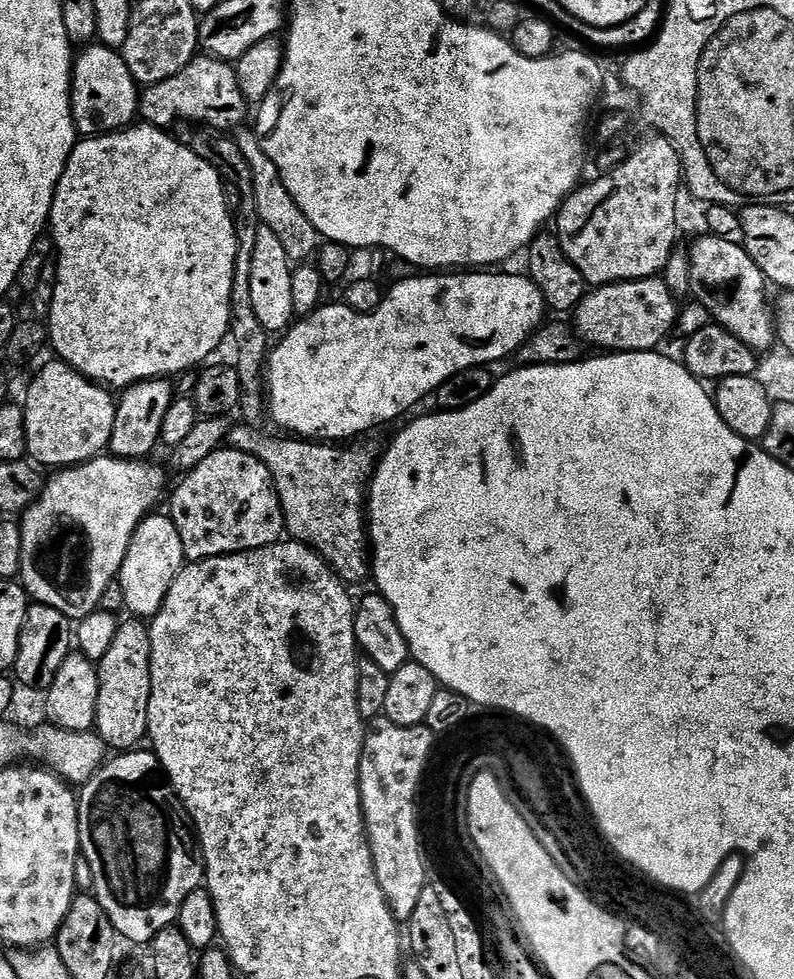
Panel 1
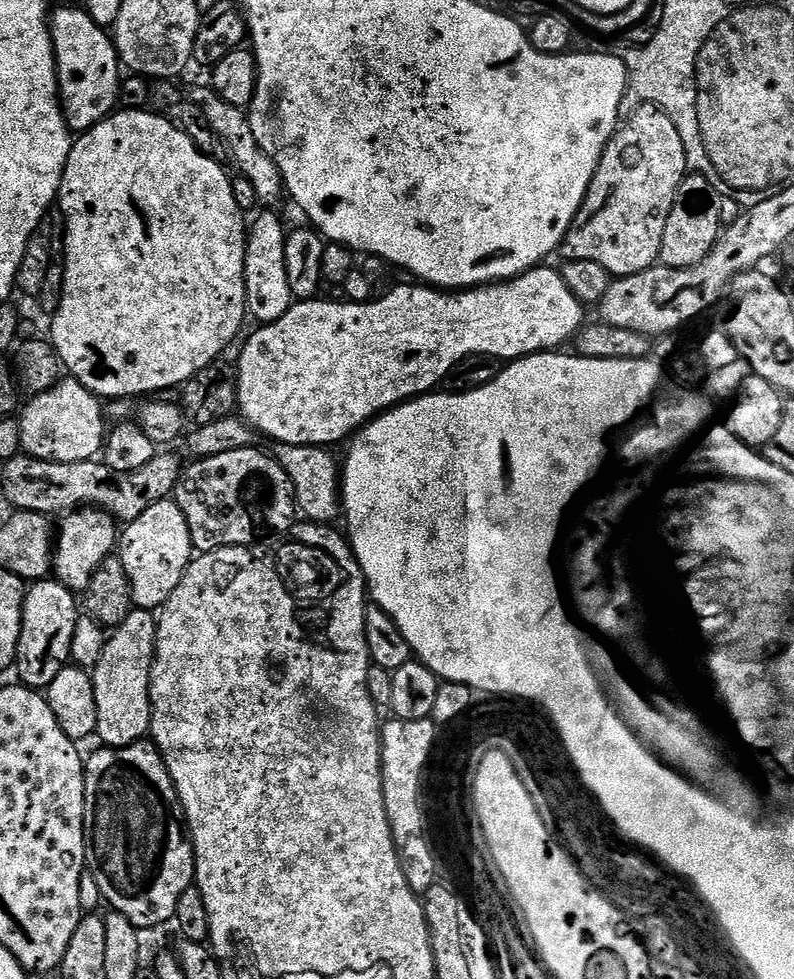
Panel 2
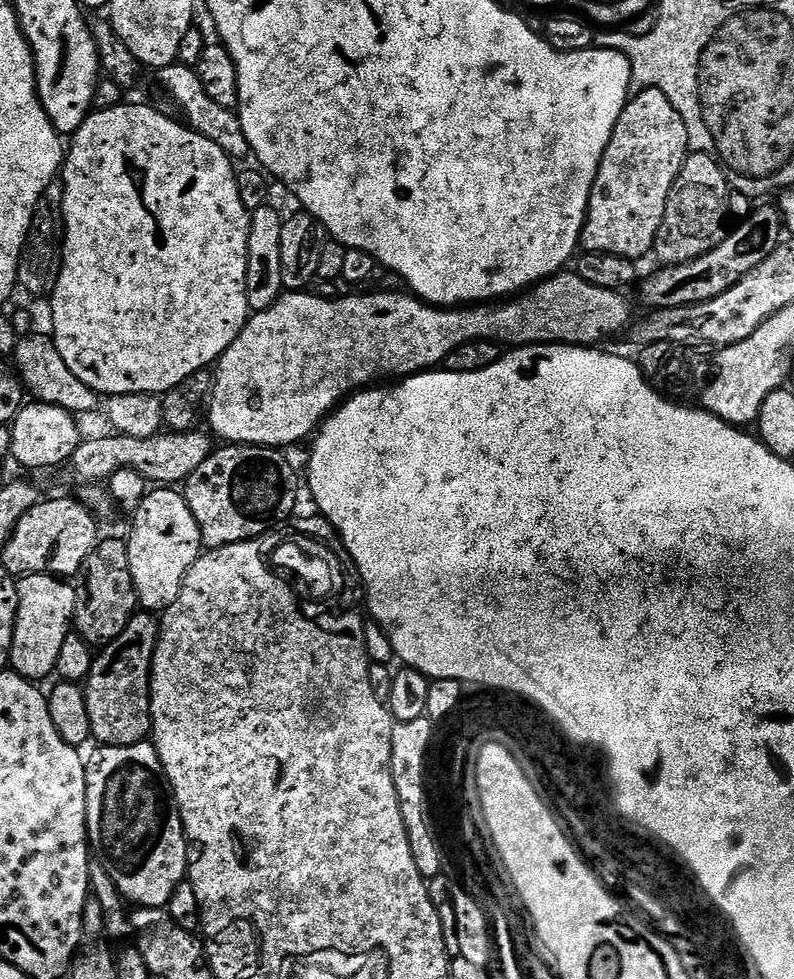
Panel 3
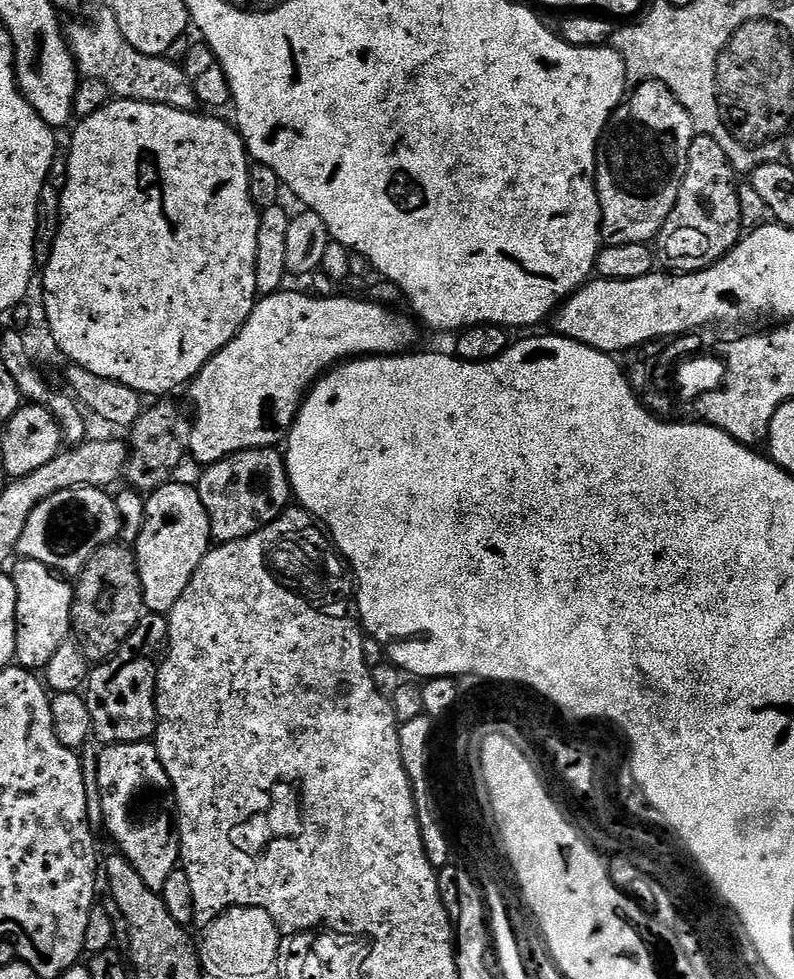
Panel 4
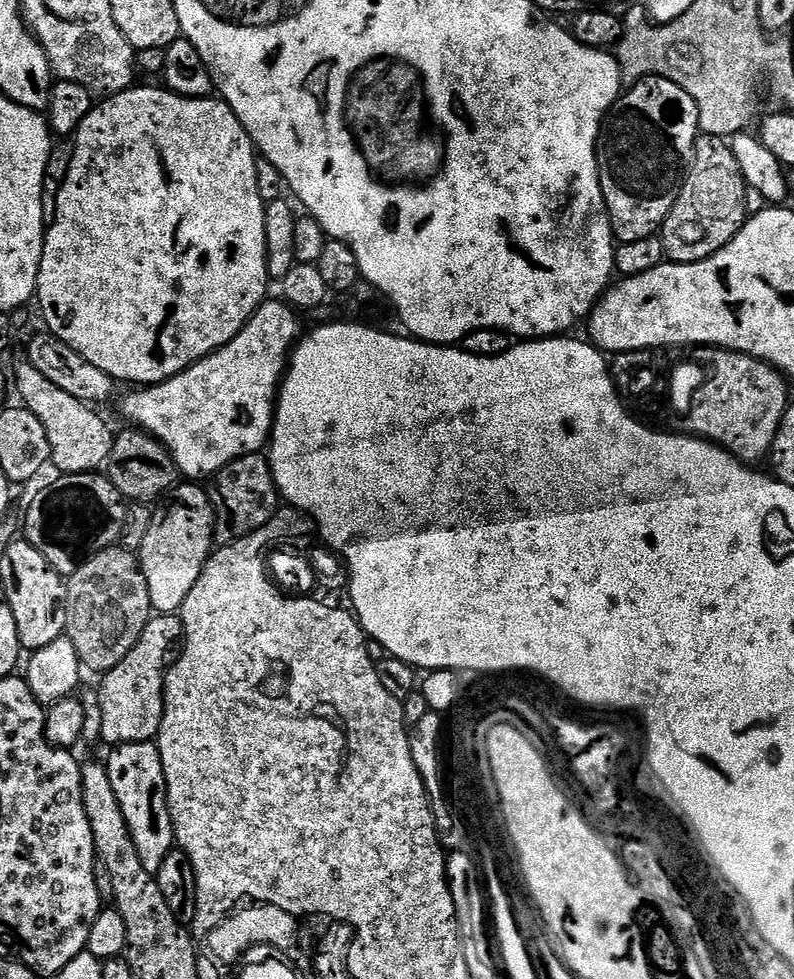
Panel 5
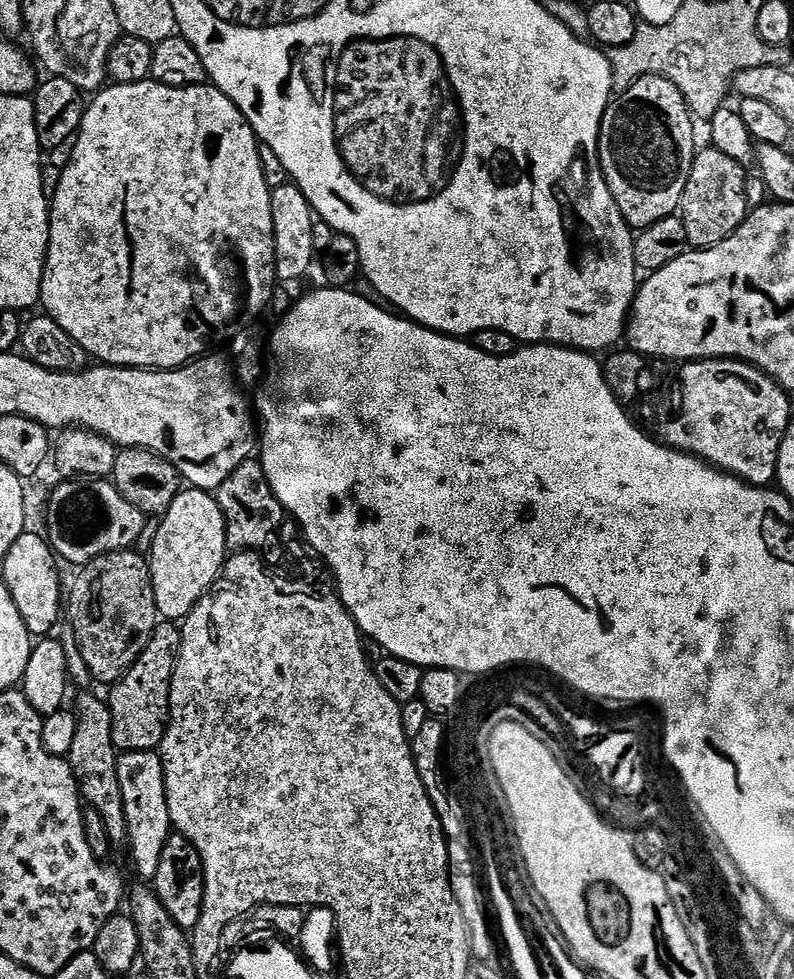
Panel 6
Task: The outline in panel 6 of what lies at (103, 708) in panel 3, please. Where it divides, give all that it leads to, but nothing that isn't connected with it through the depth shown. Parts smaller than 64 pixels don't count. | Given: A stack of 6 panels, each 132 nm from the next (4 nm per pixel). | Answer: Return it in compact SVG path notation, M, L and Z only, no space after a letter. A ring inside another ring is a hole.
M172 622L157 623L154 634L130 670L111 685L106 703L112 715L112 745L121 753L159 749L168 729L168 703L172 675L180 656L181 629Z

